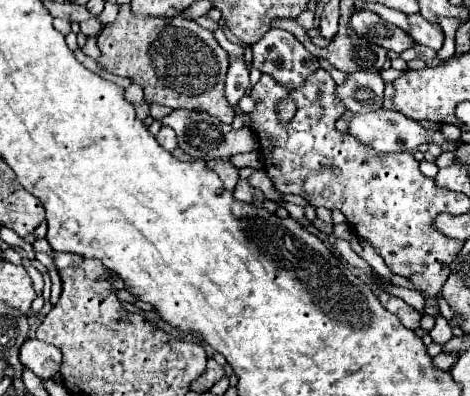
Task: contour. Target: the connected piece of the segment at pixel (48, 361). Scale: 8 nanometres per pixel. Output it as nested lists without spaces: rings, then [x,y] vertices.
[[[27,339],[19,359],[39,379],[51,379],[61,367],[61,351],[55,345],[47,345],[39,339]]]

